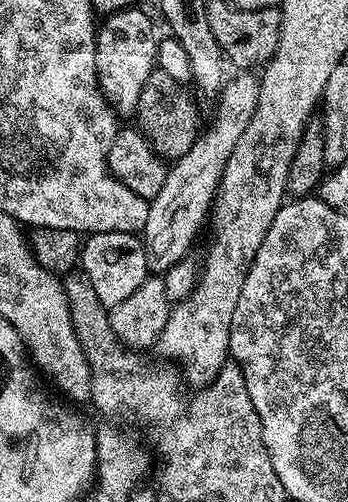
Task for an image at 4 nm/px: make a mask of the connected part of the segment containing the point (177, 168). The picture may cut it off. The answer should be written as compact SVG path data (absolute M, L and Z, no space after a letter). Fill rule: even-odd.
M234 71L215 98L217 110L213 114L213 125L206 132L204 129L191 150L187 150L183 158L172 161L171 167L166 171L163 190L159 190L155 199L149 201L147 222L140 233L150 273L163 274L171 270L175 262L190 255L189 247L192 246L201 223L204 220L206 223L210 215L221 175L227 166L227 158L231 158L231 150L235 150L239 138L243 138L243 130L247 130L255 115L255 106L259 106L260 85L256 71Z

